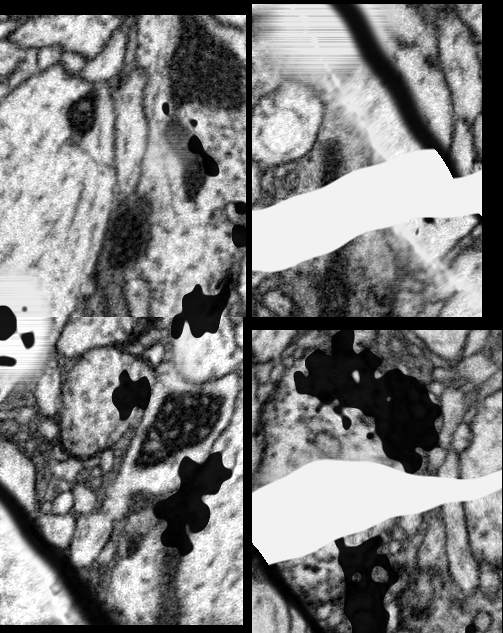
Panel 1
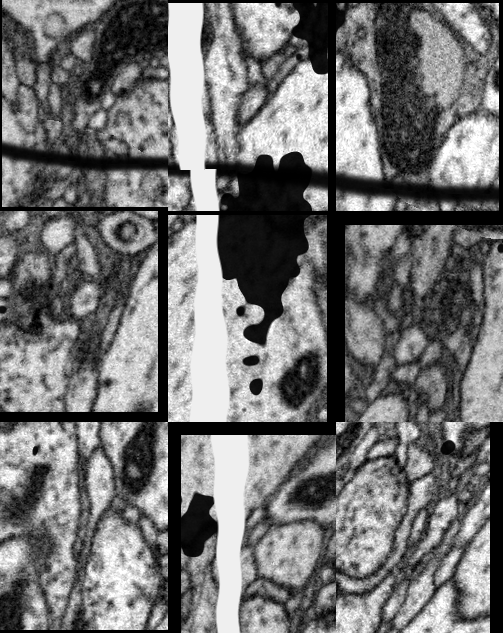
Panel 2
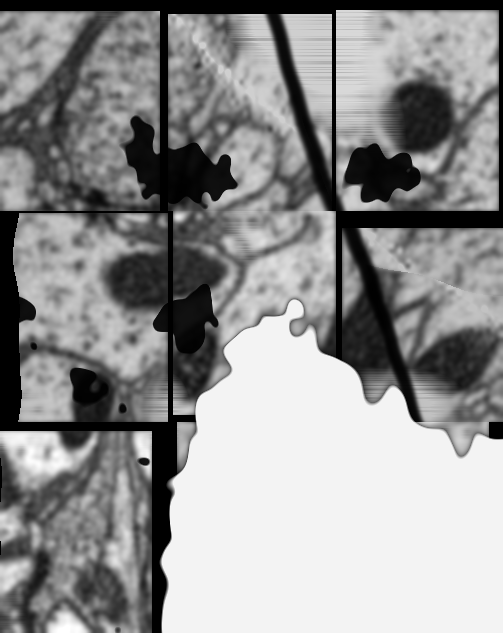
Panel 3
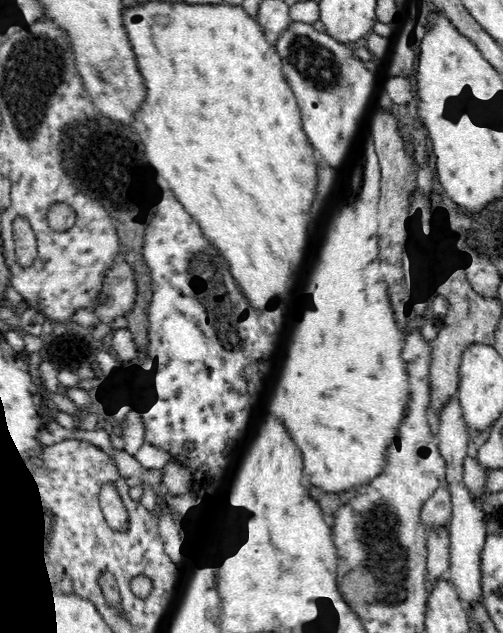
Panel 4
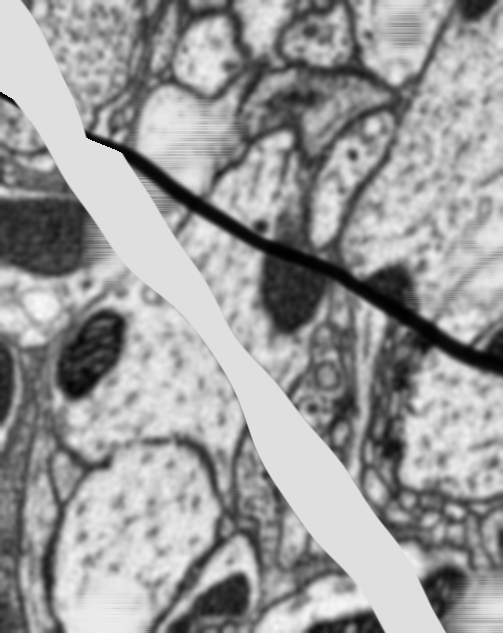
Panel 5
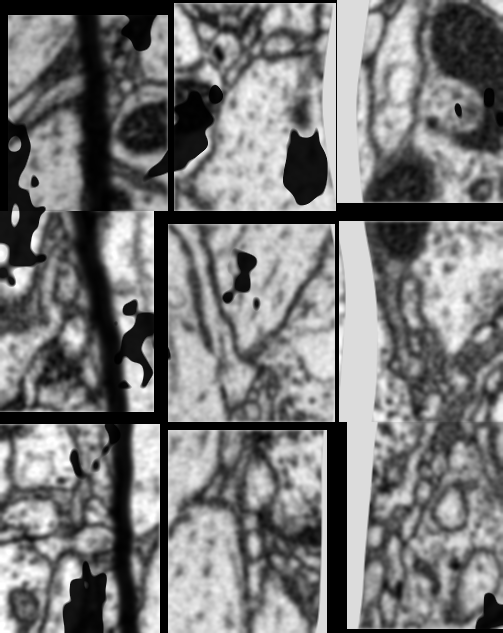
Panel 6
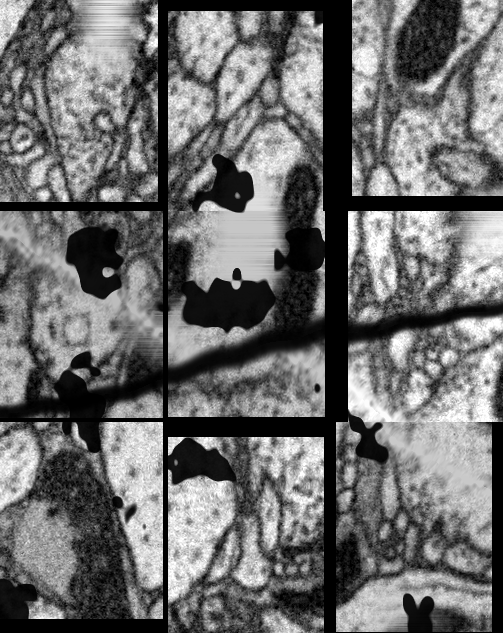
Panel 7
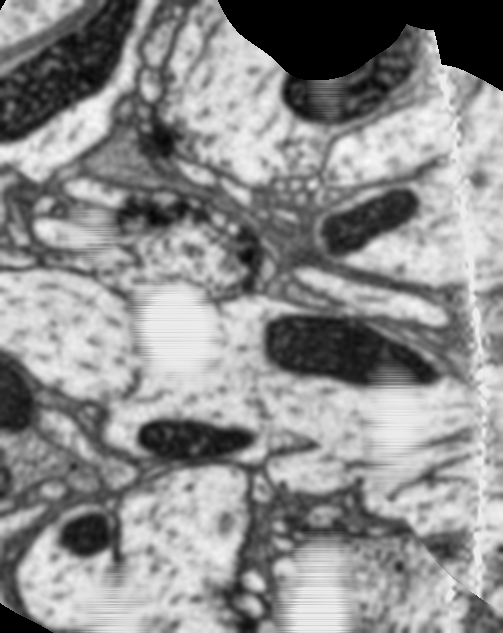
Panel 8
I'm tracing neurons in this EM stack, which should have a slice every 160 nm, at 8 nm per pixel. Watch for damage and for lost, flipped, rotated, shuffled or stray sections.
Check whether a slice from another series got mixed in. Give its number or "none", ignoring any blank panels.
none

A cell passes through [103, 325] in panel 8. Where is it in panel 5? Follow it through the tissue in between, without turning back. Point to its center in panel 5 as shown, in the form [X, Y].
[135, 529]

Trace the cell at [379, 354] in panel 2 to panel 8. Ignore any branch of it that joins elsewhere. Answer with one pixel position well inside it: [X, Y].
[319, 470]

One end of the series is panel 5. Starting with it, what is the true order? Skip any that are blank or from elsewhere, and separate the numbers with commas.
5, 3, 8, 7, 2, 1, 6, 4

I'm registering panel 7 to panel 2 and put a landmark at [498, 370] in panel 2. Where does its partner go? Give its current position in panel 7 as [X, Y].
[23, 283]

